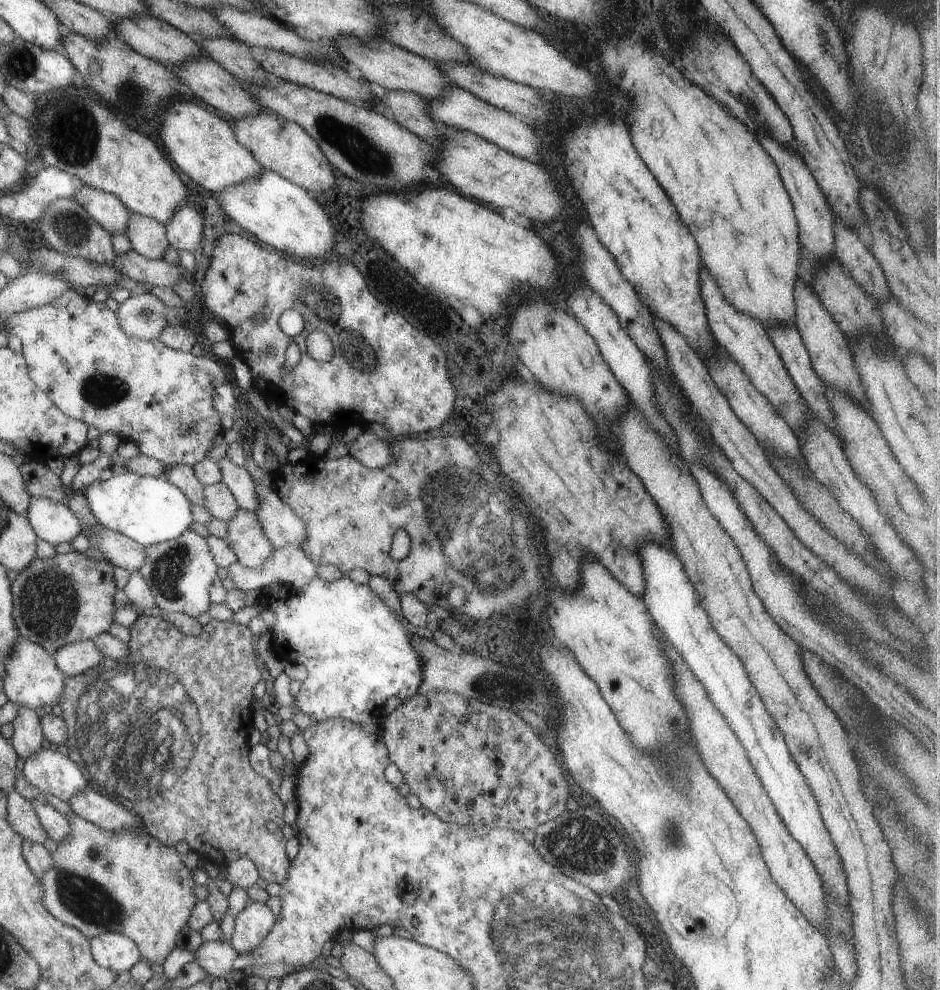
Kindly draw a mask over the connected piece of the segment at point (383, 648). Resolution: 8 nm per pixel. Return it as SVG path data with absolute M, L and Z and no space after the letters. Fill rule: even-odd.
M345 575L331 582L315 576L299 588L283 584L263 587L259 598L274 614L270 629L278 654L287 662L303 664L306 668L307 676L300 683L294 704L312 721L338 718L361 725L373 720L375 708L381 708L390 696L403 701L416 693L421 682L421 662L410 644L410 634L367 584L355 584Z

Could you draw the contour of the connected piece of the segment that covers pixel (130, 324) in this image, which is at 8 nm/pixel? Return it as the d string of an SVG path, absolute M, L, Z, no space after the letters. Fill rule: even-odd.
M136 291L118 304L118 308L114 311L119 328L129 337L141 340L155 340L159 338L162 330L167 326L165 316L171 314L168 309L153 293L150 291Z

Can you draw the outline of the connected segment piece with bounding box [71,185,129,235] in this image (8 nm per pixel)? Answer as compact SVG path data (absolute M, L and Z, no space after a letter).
M83 185L73 193L72 198L85 209L85 212L95 220L95 222L99 223L99 226L106 230L109 234L113 233L123 233L129 218L129 210L126 206L111 193L103 192L102 190L91 188L90 186Z

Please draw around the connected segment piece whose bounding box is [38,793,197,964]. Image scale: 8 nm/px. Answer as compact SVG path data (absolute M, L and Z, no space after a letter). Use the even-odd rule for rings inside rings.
M43 793L46 802L69 823L68 835L50 852L51 868L38 881L42 885L42 905L46 912L63 924L77 929L89 940L105 931L121 933L131 939L138 948L141 958L162 964L169 951L175 948L175 936L188 921L192 906L197 902L192 888L192 871L181 862L181 855L174 847L158 843L144 829L108 831L79 818L72 812L67 801Z

